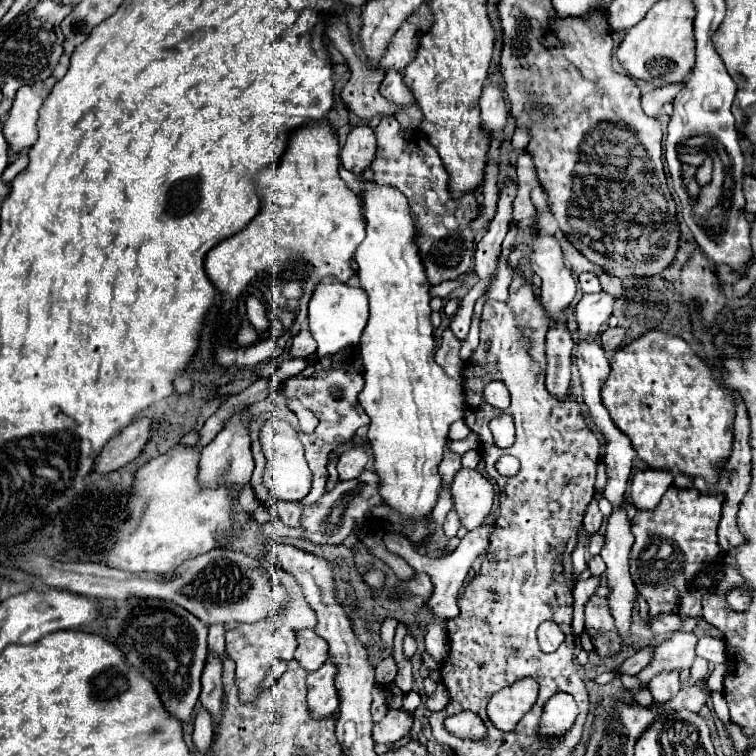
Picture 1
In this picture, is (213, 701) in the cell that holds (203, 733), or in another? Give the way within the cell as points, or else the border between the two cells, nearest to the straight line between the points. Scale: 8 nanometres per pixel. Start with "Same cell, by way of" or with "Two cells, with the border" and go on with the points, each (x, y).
Two cells, with the border (199, 705), (205, 706), (212, 713), (213, 727), (216, 729)

